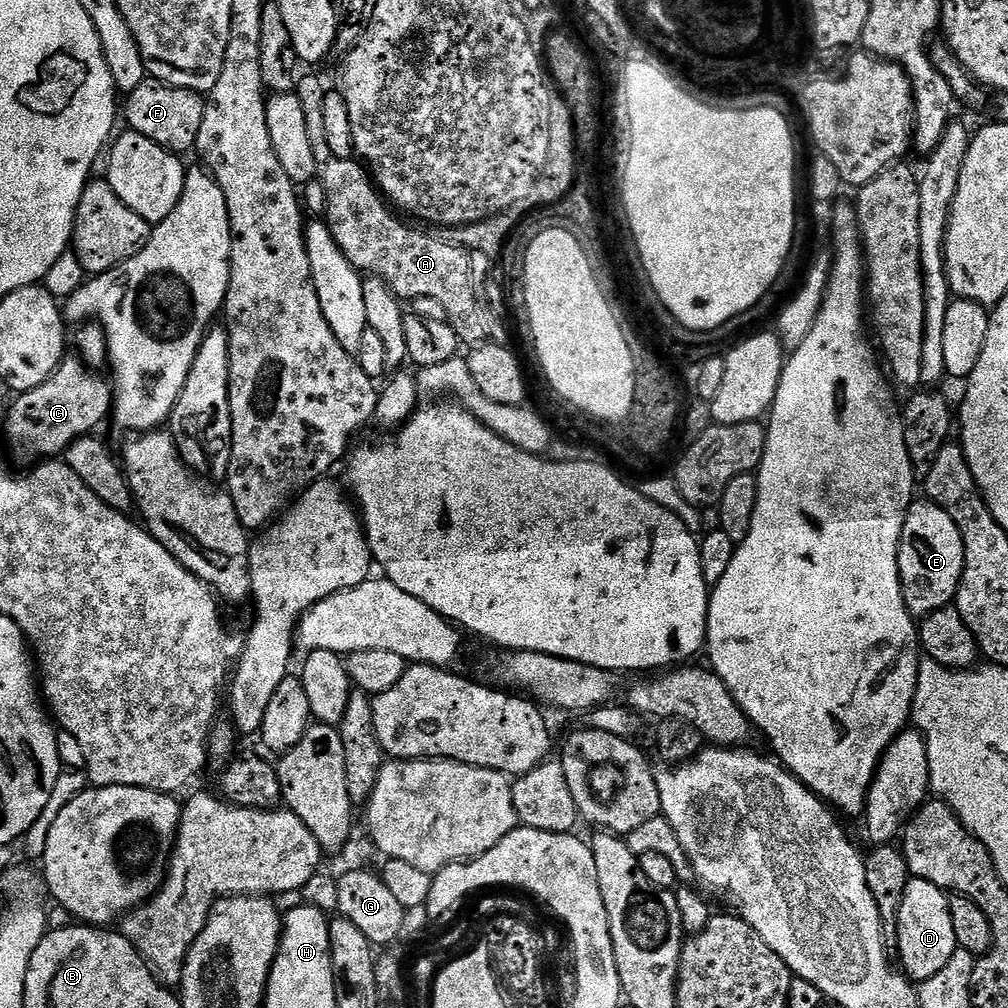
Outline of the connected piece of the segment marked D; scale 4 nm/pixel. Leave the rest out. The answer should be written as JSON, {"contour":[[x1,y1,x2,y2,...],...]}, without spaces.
{"contour":[[909,879,902,894,902,902,896,915,896,948,900,951,900,964,905,976,913,982,934,978,957,950,954,926,950,919,950,896,934,882]]}

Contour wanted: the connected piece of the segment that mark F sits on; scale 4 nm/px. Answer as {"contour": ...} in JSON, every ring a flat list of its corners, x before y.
{"contour":[[145,78,137,88,127,93,122,104,122,116,131,131,150,138,168,152,177,154,191,153,196,146,198,130,202,130,202,114,205,97,189,88,179,88,173,84,164,84,161,80]]}

